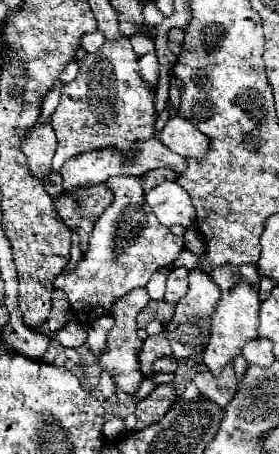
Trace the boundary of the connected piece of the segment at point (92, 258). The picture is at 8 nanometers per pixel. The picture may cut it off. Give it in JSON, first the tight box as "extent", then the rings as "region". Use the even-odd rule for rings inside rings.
{"extent":[54,177,184,325],"region":[[[108,177],[104,183],[112,191],[114,199],[92,229],[88,253],[82,253],[72,271],[62,271],[54,279],[54,287],[66,293],[75,319],[83,325],[94,322],[100,315],[110,315],[110,309],[118,297],[136,287],[144,287],[156,269],[172,263],[184,249],[182,237],[172,235],[168,227],[160,225],[154,213],[148,215],[142,181],[136,177]],[[122,235],[124,239],[128,237],[130,249],[126,249]],[[142,241],[146,245],[142,245]]]}

